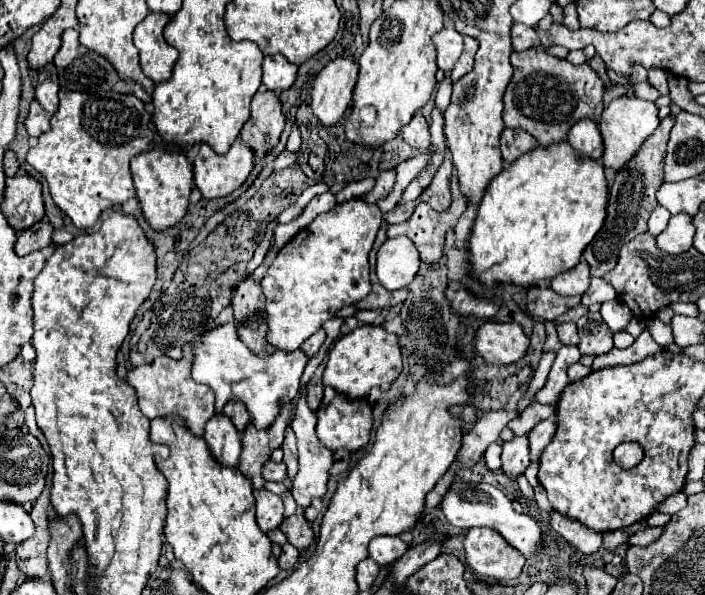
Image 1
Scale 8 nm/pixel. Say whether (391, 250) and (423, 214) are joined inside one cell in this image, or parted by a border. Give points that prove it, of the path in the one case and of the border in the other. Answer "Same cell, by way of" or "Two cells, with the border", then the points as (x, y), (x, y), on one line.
Two cells, with the border (387, 238), (397, 236), (409, 237), (414, 242), (414, 245), (418, 248), (421, 257), (421, 264)

